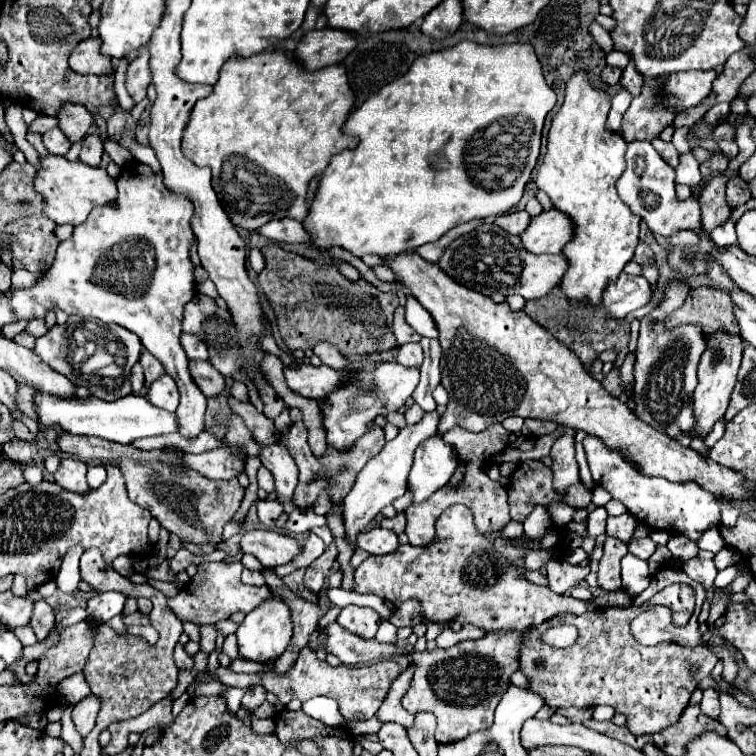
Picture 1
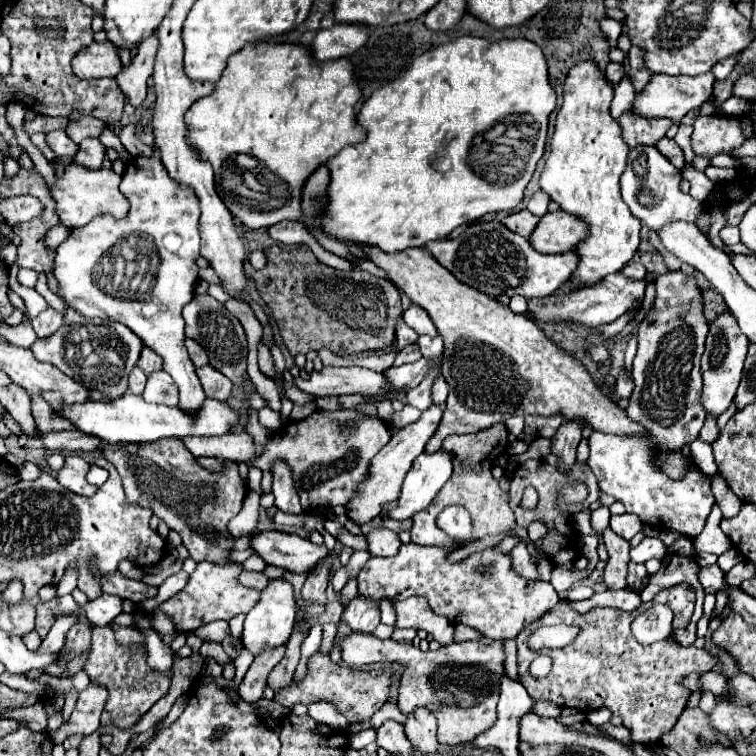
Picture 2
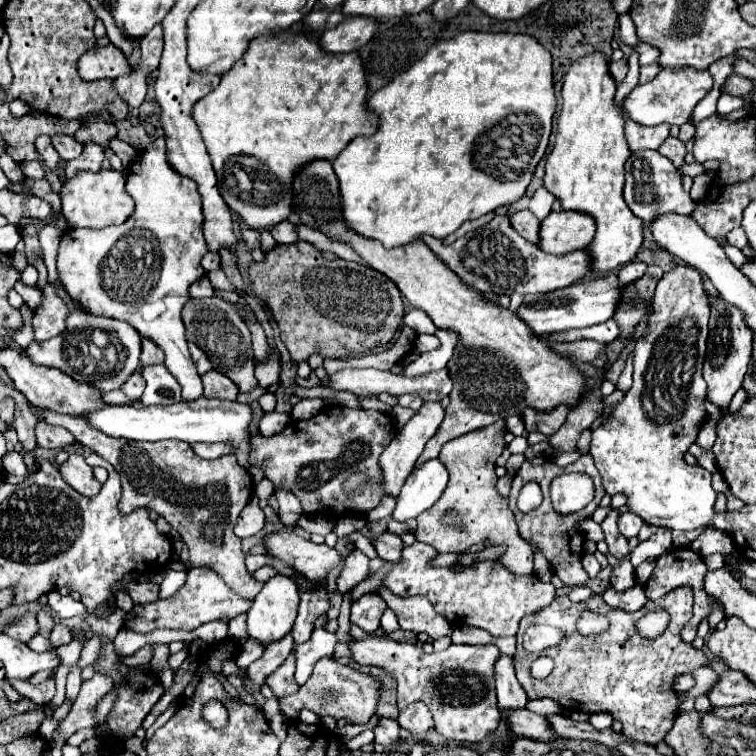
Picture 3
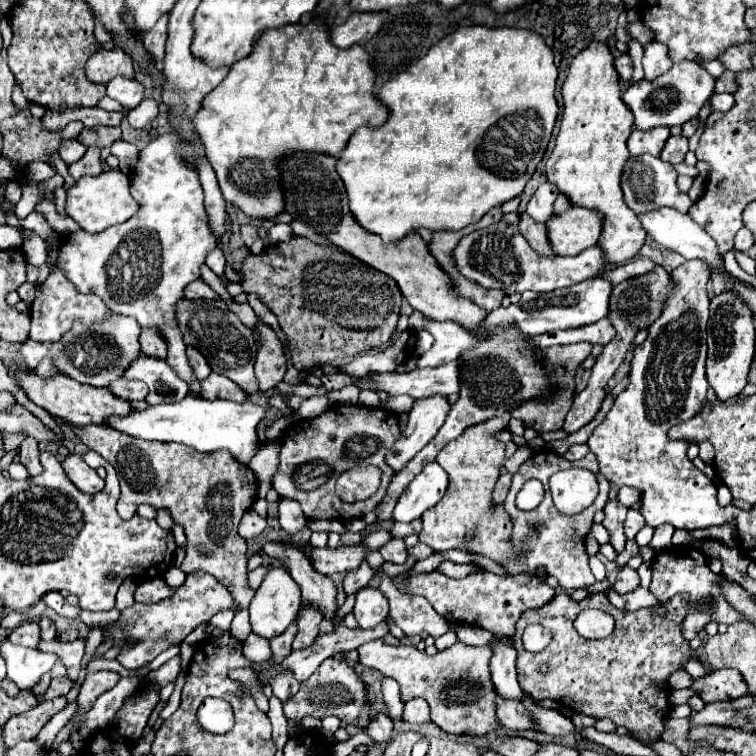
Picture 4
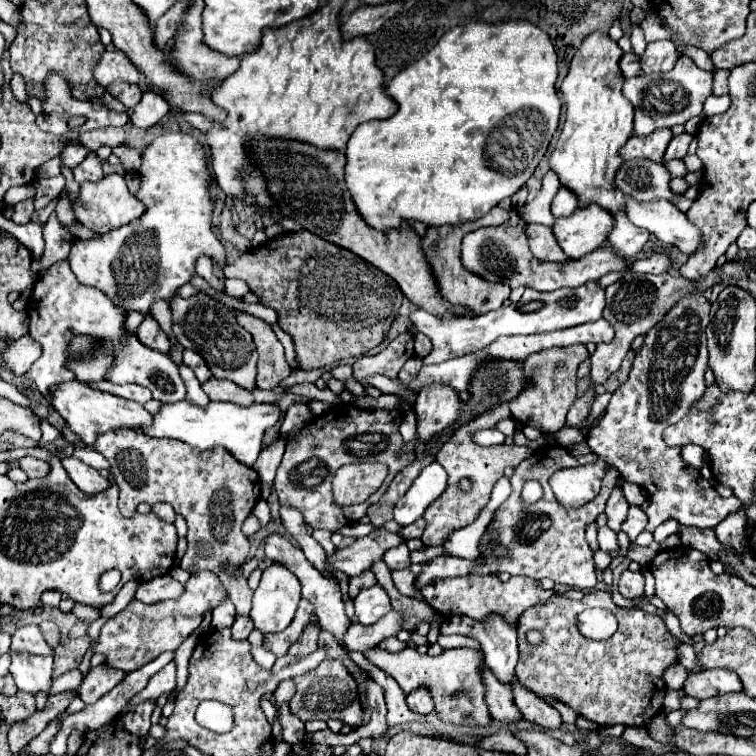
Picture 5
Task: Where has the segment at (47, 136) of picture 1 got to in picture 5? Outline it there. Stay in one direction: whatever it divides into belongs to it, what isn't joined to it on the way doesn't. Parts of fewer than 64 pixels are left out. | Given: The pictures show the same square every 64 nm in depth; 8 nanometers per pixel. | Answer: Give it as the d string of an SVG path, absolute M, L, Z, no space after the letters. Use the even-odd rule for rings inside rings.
M70 144L70 146L66 146L66 148L62 150L60 158L62 158L62 162L64 162L68 168L74 168L76 164L80 164L80 162L84 160L86 154L88 154L88 148L84 148L84 146L80 146L80 144Z

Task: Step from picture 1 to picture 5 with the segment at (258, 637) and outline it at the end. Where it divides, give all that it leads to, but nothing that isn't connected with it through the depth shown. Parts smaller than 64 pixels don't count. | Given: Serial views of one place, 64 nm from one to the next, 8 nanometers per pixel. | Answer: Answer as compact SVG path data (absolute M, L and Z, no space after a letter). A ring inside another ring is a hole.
M282 564L268 566L252 598L250 618L254 628L266 634L282 632L296 614L300 602L300 582Z

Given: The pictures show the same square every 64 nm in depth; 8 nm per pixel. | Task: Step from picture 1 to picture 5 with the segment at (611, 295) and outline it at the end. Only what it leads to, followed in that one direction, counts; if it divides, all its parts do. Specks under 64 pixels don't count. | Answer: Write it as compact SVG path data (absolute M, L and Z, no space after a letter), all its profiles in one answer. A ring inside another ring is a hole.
M596 280L586 282L578 288L560 288L554 292L538 292L532 288L526 288L522 298L516 304L502 306L494 312L476 316L476 318L450 318L440 320L420 308L416 308L410 314L412 324L416 330L424 332L432 338L432 352L422 358L424 364L440 364L450 358L458 358L476 350L482 350L484 346L492 344L500 336L514 336L514 334L540 334L550 330L564 330L572 326L580 326L586 322L596 322L602 318L602 310L606 306L604 288Z

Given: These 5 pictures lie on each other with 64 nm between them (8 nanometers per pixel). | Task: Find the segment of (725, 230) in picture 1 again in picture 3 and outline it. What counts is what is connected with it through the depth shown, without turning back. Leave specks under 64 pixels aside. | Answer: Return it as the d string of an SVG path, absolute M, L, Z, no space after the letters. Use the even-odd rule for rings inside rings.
M734 228L726 234L726 242L736 246L736 248L744 248L748 242L746 242L746 236L744 236L744 230L742 228Z

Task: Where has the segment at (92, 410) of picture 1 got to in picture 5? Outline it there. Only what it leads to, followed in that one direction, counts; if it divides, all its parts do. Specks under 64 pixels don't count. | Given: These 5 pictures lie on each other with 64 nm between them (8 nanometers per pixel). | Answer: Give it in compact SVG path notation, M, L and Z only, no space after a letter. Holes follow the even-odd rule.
M186 400L176 404L162 404L162 408L152 416L150 424L134 426L132 430L142 432L152 438L172 438L184 444L190 444L198 450L210 450L214 446L222 446L242 464L252 466L260 454L260 442L268 428L276 426L280 420L280 408L276 404L250 404L238 406L232 402L210 402L200 408Z

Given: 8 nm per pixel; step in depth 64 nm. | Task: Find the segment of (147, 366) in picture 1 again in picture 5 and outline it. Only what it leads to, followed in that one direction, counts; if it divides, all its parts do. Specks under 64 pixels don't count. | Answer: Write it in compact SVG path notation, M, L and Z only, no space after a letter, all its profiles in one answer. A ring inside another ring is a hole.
M152 318L152 320L144 320L140 326L138 326L138 340L152 348L152 350L158 350L162 354L168 354L172 344L168 340L168 336L162 332L162 328L158 326L158 322Z

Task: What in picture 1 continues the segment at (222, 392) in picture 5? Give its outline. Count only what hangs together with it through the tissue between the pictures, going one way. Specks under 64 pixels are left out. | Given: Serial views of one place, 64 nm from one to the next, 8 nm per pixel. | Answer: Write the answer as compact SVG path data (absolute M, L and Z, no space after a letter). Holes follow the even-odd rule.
M190 360L188 370L206 398L216 398L226 388L224 376L220 376L220 372L216 372L216 368L212 368L212 364L206 360Z

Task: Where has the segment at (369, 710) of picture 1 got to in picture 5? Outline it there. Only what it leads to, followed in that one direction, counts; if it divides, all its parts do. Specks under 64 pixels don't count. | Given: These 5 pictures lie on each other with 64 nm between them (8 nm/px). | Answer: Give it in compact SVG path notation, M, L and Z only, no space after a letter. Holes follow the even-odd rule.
M326 658L316 670L300 676L294 680L298 690L290 700L290 712L300 718L302 722L306 720L328 720L328 718L338 718L344 724L350 724L358 728L362 724L362 704L358 698L358 686L352 678L352 674L346 670L346 666L340 660Z

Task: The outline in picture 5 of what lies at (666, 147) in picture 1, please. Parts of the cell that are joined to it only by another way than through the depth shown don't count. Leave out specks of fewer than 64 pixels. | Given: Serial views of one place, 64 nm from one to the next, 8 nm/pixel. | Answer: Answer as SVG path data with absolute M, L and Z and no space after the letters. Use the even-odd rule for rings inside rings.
M684 132L684 134L680 134L680 136L674 136L674 138L670 140L670 144L668 144L666 152L664 152L664 160L674 160L674 158L682 160L682 158L688 154L690 140L692 140L692 136L690 136L690 134L686 134L686 132Z

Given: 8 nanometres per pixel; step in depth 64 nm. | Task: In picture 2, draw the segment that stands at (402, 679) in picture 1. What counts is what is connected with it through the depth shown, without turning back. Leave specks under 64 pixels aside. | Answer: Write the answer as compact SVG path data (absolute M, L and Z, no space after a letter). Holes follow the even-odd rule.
M396 698L390 700L390 702L386 702L386 704L370 718L372 728L382 726L386 720L396 720L396 722L400 722L400 724L406 722L406 716L400 712L400 708L398 708L398 704L396 704Z

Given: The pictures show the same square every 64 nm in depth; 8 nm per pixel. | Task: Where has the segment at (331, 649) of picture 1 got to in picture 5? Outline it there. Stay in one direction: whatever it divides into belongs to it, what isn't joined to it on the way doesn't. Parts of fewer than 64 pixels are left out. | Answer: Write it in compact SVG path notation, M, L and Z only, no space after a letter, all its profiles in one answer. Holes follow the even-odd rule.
M378 646L364 652L370 664L384 670L388 676L392 676L404 694L424 688L434 700L434 712L442 722L454 724L454 726L488 726L492 716L486 706L486 686L482 680L482 666L484 666L484 652L474 648L452 648L444 650L440 656L428 656L418 654L416 648L406 646L400 652L388 652Z

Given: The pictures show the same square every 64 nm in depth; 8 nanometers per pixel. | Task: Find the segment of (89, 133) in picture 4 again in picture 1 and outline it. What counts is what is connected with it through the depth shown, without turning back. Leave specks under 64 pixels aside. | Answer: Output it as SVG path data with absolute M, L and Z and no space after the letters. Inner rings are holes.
M68 102L62 104L56 118L58 118L58 128L66 134L70 142L78 142L86 134L86 130L94 124L92 114L84 106Z

